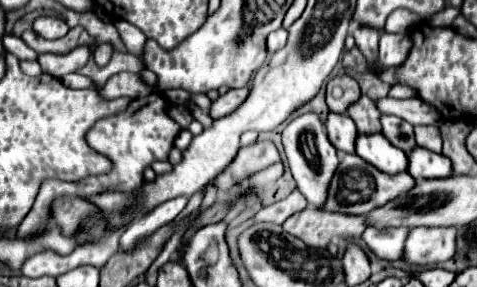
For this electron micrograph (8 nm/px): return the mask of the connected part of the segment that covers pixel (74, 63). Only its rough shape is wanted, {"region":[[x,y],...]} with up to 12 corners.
{"region":[[79,46],[67,56],[38,56],[42,71],[55,78],[74,73],[89,60]]}

